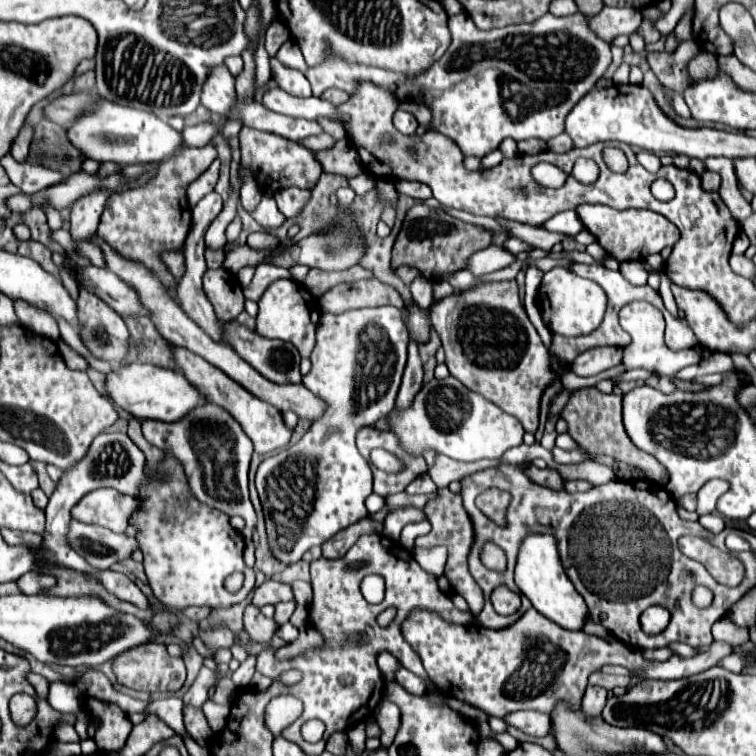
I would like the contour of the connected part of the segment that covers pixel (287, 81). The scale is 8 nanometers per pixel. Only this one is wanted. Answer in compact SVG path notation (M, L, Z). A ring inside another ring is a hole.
M276 57L270 58L271 74L277 85L297 97L312 96L312 89L305 75L300 71L284 67Z

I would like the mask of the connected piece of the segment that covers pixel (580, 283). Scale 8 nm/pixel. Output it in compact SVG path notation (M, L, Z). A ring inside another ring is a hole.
M565 265L565 267L553 267L549 273L543 275L539 295L537 295L537 307L541 311L545 325L553 333L577 337L577 335L591 333L593 327L601 323L607 307L607 297L595 281L575 275L571 267Z

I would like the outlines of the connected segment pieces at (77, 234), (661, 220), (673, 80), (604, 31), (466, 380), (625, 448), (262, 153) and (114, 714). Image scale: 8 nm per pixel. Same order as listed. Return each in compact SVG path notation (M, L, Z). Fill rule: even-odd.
M97 189L89 195L83 195L75 201L75 211L71 207L71 215L69 215L69 231L73 235L73 239L79 241L89 241L91 235L95 235L97 225L99 225L99 217L105 209L105 201L109 199L113 191L109 189Z
M579 205L577 215L585 229L589 229L597 241L619 261L643 261L651 253L661 253L663 247L671 247L679 239L677 227L659 213L647 209L615 211L605 205Z
M687 39L677 45L673 53L647 53L647 63L657 79L671 91L683 93L691 85L687 73L687 63L699 53L699 45L693 39Z
M603 7L595 17L587 17L585 21L595 35L599 35L603 41L611 43L617 35L629 35L635 33L641 25L641 11L637 9L619 9L619 7Z
M499 281L499 283L481 283L479 287L453 293L443 299L435 299L429 307L431 323L441 337L447 367L455 379L459 379L471 391L481 393L485 399L501 407L503 411L515 415L529 433L537 431L539 425L539 401L545 389L559 379L559 373L551 367L549 353L543 347L543 341L535 327L531 325L525 307L519 299L517 281Z
M587 387L587 389L579 389L569 403L565 405L563 413L561 413L567 423L569 423L569 435L591 455L609 455L615 457L619 461L625 461L629 465L635 465L639 469L645 471L647 479L655 481L661 479L665 475L665 467L653 457L647 455L645 451L639 451L631 439L627 437L623 423L621 423L621 395L605 395L601 393L597 387Z
M243 127L239 131L239 141L241 141L239 171L249 169L263 195L273 195L273 193L283 191L287 187L301 187L301 189L311 187L313 189L317 185L321 173L323 173L313 151L309 151L309 149L305 149L293 141L287 141L279 135L271 135L271 133Z
M83 697L81 709L87 721L95 725L95 743L99 749L119 751L125 745L133 723L115 703L99 701L95 697Z

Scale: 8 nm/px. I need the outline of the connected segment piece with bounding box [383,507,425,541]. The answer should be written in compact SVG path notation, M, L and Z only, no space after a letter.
M399 509L399 511L393 511L385 517L385 529L383 529L383 535L389 537L389 539L399 539L399 533L401 529L407 525L407 523L417 523L417 521L423 521L425 515L421 509Z

